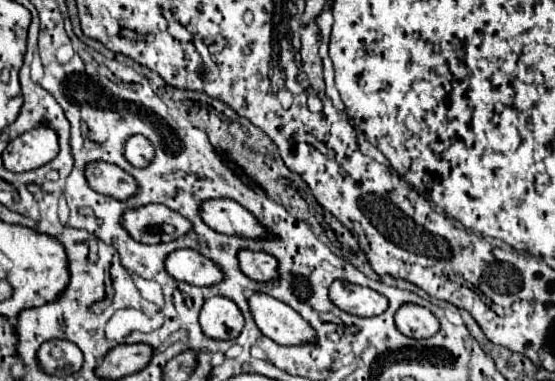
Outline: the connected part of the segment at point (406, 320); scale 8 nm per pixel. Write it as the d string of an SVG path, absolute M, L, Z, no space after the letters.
M401 305L395 313L397 329L413 339L427 339L439 331L437 317L419 305Z

